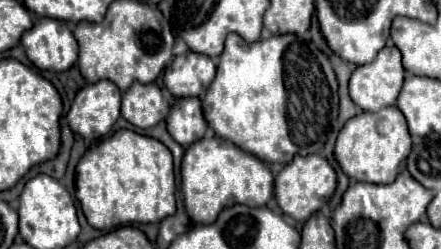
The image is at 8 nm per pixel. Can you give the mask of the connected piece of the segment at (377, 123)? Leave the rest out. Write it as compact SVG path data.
M385 107L377 113L355 115L355 119L349 119L345 127L339 131L335 143L335 159L343 169L343 173L357 181L375 185L393 183L395 177L407 167L409 151L411 151L411 135L407 131L405 117L397 107Z

